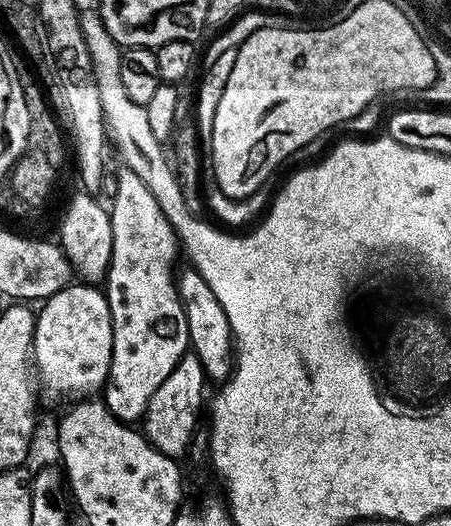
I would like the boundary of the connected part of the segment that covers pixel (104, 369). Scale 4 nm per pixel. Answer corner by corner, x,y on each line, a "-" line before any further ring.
72,284
46,299
38,307
35,315
35,335
31,345
33,370
37,375
37,386
51,402
62,398
70,400
87,400
104,389
109,376
109,364
113,352
113,324
107,303
107,295
95,284

